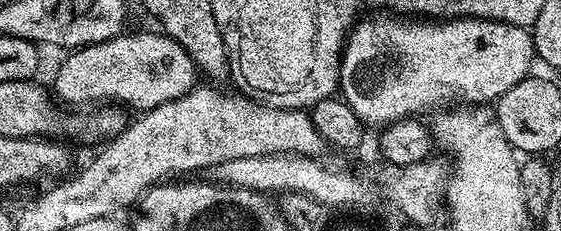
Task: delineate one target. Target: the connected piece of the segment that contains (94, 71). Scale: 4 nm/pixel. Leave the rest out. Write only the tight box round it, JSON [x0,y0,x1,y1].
[55,32,198,112]

